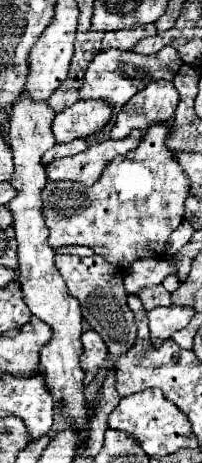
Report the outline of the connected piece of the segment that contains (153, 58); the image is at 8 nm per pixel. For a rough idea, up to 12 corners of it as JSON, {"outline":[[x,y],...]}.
{"outline":[[166,46],[156,54],[101,50],[85,70],[81,100],[119,110],[147,82],[173,80],[183,66]]}

